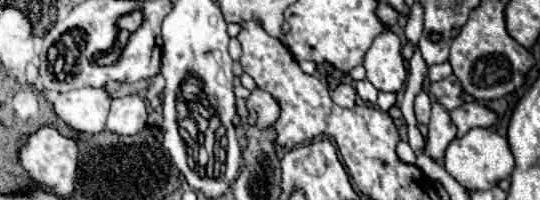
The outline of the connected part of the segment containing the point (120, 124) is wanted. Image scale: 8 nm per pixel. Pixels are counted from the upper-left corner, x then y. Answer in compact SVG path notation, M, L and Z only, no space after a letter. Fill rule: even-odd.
M139 94L121 96L111 102L107 130L123 134L123 136L131 136L145 128L147 118L149 118L147 102Z

